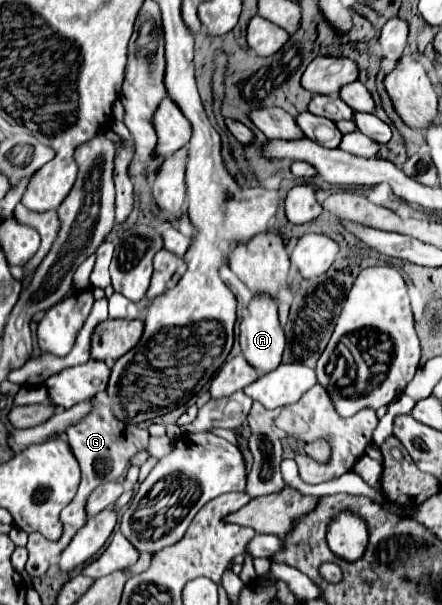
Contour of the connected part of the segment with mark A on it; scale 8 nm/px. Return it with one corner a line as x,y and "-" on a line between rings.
256,294
248,304
248,316
240,322
240,346
246,360
258,370
260,376
278,368
286,340
278,320
278,302
270,294

